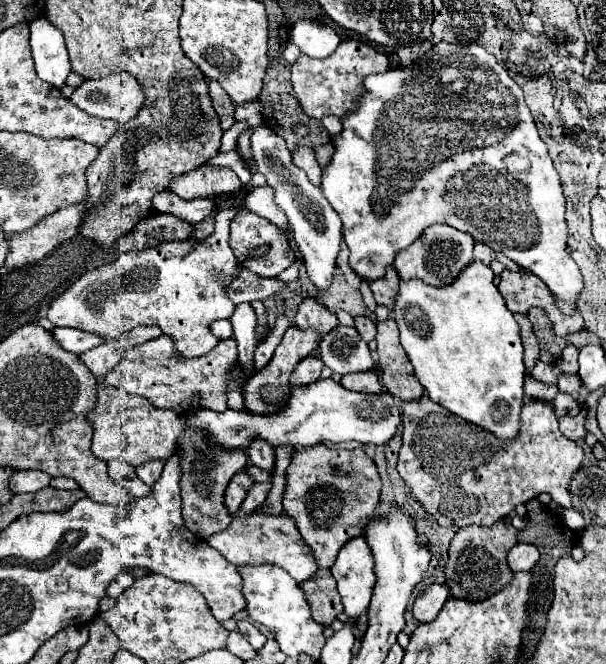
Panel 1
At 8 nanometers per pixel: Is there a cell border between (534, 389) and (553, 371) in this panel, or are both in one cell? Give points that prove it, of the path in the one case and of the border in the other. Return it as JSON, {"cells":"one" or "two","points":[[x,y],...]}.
{"cells":"two","points":[[529,374],[530,377],[533,377],[535,380],[539,380],[541,382],[544,382],[545,384],[556,385]]}

